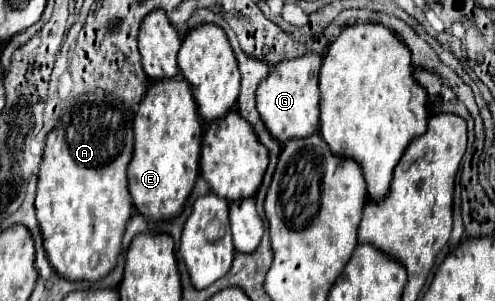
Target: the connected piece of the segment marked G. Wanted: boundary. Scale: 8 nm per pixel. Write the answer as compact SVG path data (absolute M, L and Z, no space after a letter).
M305 54L293 60L283 60L275 66L275 70L259 84L257 88L257 110L267 126L269 134L287 142L291 138L307 138L307 134L315 134L319 130L319 68L321 54Z

